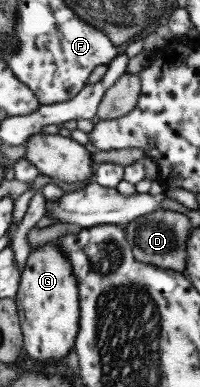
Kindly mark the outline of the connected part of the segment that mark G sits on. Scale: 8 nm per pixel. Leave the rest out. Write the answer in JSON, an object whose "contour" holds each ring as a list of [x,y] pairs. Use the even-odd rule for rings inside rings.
{"contour":[[[48,242],[31,250],[20,273],[16,307],[24,337],[23,351],[36,362],[47,365],[65,361],[77,339],[80,304],[72,265],[57,242]]]}

